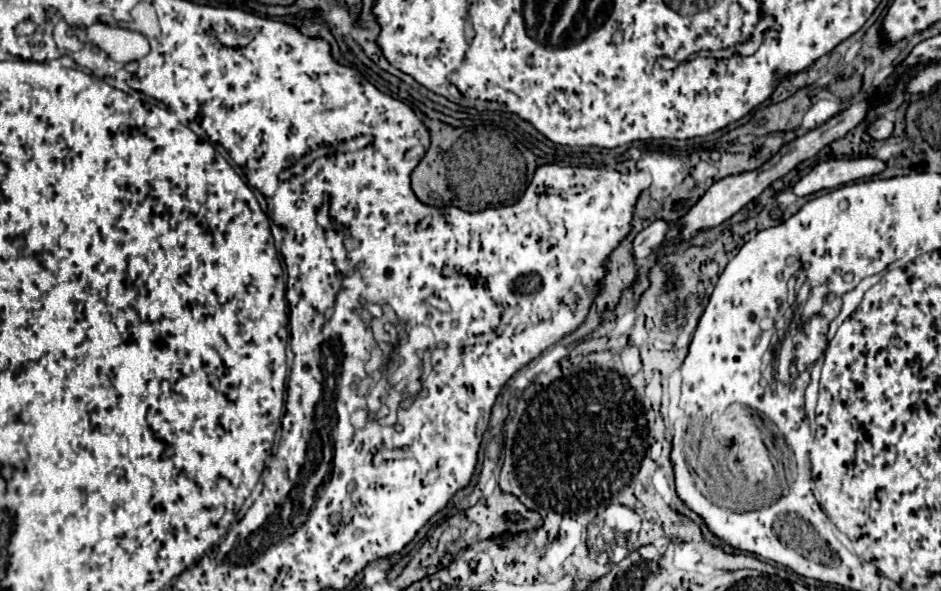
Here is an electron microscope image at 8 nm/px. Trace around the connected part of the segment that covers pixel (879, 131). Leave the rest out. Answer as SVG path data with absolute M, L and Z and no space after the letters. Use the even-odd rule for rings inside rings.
M878 117L878 119L870 125L870 129L868 129L870 137L876 139L876 141L888 139L888 137L892 135L892 131L894 131L894 123L888 121L888 119L884 119L884 117Z

